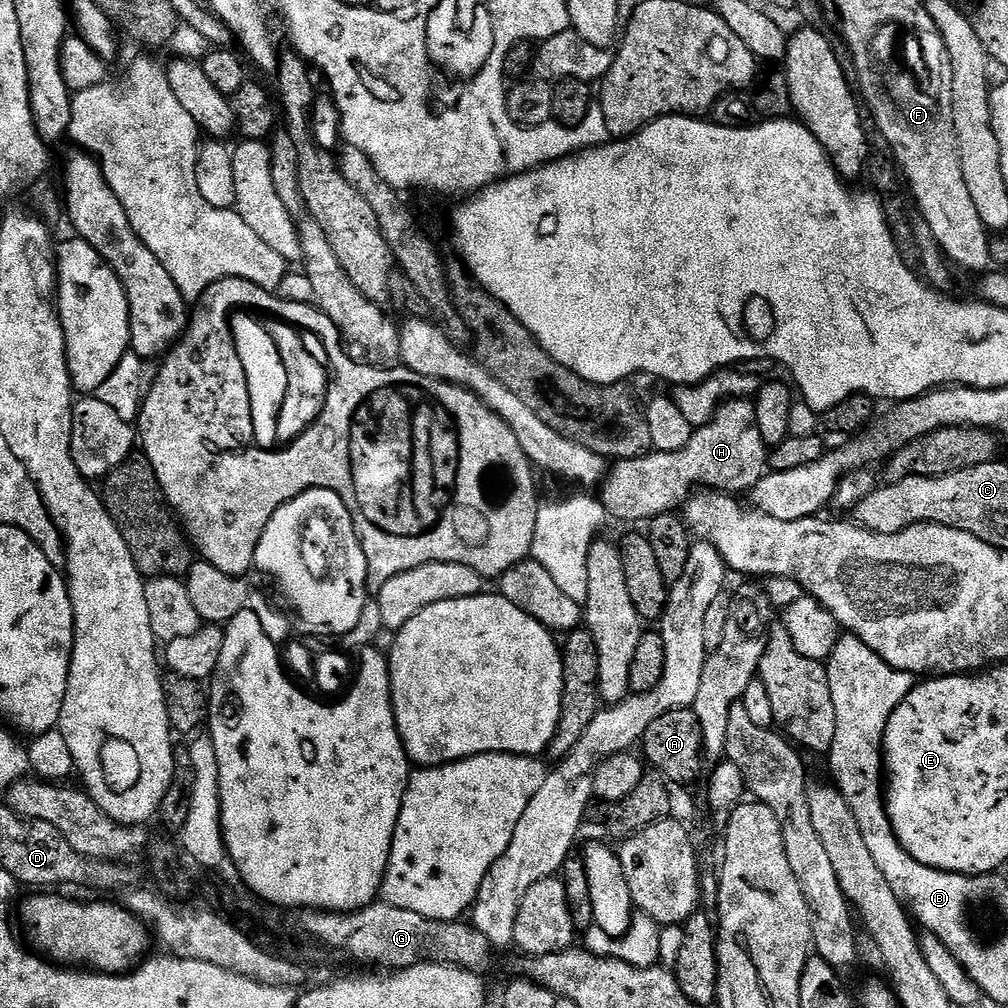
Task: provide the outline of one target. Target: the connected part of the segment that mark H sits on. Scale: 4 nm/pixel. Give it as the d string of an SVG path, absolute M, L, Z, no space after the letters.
M736 398L731 402L721 404L720 409L716 411L715 418L709 424L695 429L690 442L681 452L653 450L640 460L613 463L602 481L602 489L604 488L602 503L609 517L616 519L617 516L620 520L647 522L654 516L663 516L679 509L697 486L704 490L715 490L729 494L741 494L740 492L744 491L747 493L755 488L759 480L766 475L769 451L769 445L765 444L762 434L756 429L755 403L744 398Z

